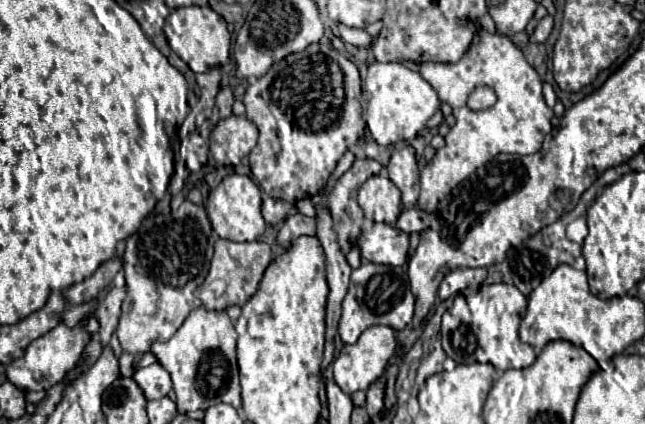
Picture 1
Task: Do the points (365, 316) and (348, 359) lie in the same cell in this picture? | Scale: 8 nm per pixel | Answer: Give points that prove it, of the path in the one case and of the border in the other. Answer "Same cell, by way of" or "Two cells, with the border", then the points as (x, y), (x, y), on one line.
Two cells, with the border (345, 345), (356, 344), (361, 334), (371, 326), (385, 325), (397, 331)

